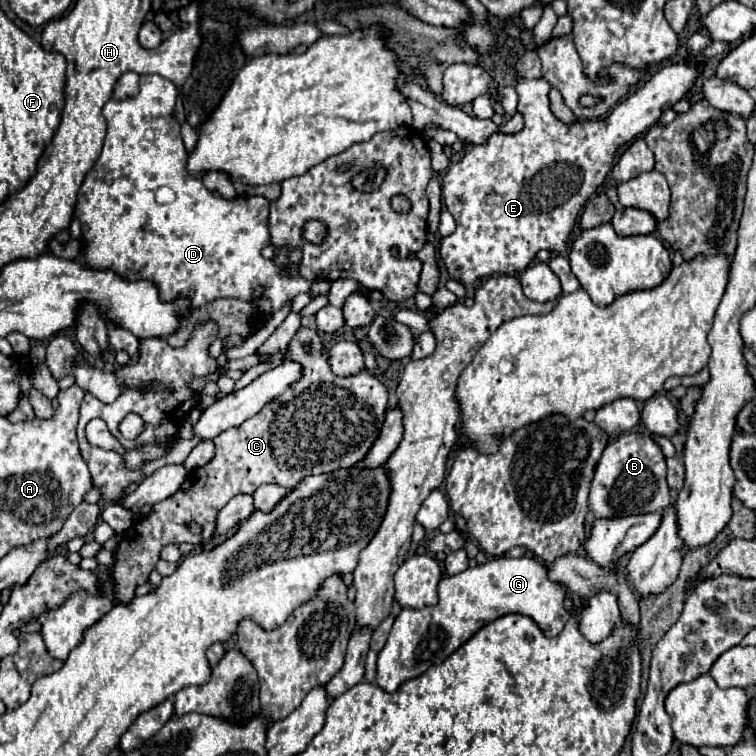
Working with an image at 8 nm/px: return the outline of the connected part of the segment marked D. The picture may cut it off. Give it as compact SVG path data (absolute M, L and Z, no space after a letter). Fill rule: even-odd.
M146 74L140 76L140 92L134 98L120 102L110 100L104 106L102 114L108 124L104 148L86 174L74 208L74 216L82 224L84 260L88 264L100 264L100 270L114 270L128 280L144 278L156 282L162 300L174 300L184 294L190 298L192 308L200 308L216 298L250 300L254 288L262 288L272 302L272 310L278 312L296 294L308 292L310 282L300 274L280 276L280 268L272 260L262 258L260 250L270 244L270 202L264 196L236 196L234 200L226 200L222 194L208 190L198 178L190 176L186 170L188 154L180 136L180 124L174 118L176 98L178 88L170 80L158 74Z

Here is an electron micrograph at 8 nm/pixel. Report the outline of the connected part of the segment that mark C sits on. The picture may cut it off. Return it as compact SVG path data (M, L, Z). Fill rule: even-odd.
M300 328L292 338L286 360L302 364L302 378L292 384L280 398L266 404L256 416L242 422L238 428L228 428L222 436L214 438L216 456L206 466L192 470L180 490L154 504L148 518L134 524L118 544L114 582L116 600L130 602L134 590L146 584L148 574L160 560L160 550L166 544L206 544L214 536L214 524L218 512L236 494L252 494L260 484L278 484L282 488L294 488L304 476L324 474L338 468L350 468L364 460L372 448L378 432L384 424L388 390L368 370L354 376L334 376L328 360L320 354L322 338L316 330ZM324 400L330 400L332 408L324 408ZM196 520L204 532L200 536L188 530L188 522Z

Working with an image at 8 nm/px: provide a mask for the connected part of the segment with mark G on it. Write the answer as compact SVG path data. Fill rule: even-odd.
M500 556L500 558L488 560L486 564L468 568L468 570L456 574L456 576L444 576L438 582L438 596L440 596L440 602L436 606L430 606L430 608L424 608L424 610L404 608L400 612L400 616L394 620L394 626L392 626L390 636L388 636L388 642L382 648L382 652L378 654L378 678L376 678L376 684L380 688L384 688L386 692L396 692L402 682L422 676L434 664L436 656L438 656L438 662L444 662L466 640L470 640L482 626L494 622L496 618L502 618L506 614L530 616L534 622L538 622L538 628L546 636L552 638L564 628L564 624L568 622L568 618L572 614L578 614L580 610L586 608L586 602L582 602L580 606L572 606L572 610L566 610L564 608L564 600L568 596L572 596L568 592L568 588L564 584L554 582L554 580L548 578L548 566L544 562L540 562L536 558L528 558L528 556L522 556L522 558Z

